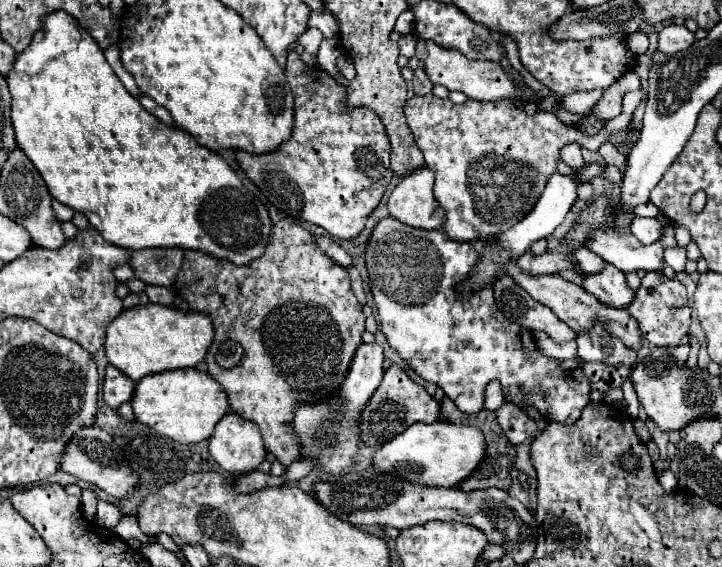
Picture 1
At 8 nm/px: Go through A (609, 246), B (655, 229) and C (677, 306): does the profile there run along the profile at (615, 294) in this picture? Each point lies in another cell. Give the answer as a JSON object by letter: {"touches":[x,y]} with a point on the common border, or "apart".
{"A":{"touches":[615,267]},"B":"apart","C":{"touches":[633,300]}}

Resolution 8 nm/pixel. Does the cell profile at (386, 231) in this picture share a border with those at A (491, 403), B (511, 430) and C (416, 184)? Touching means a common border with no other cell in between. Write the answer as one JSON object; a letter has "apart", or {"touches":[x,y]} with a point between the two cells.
{"A":{"touches":[500,390]},"B":{"touches":[513,403]},"C":{"touches":[411,226]}}

